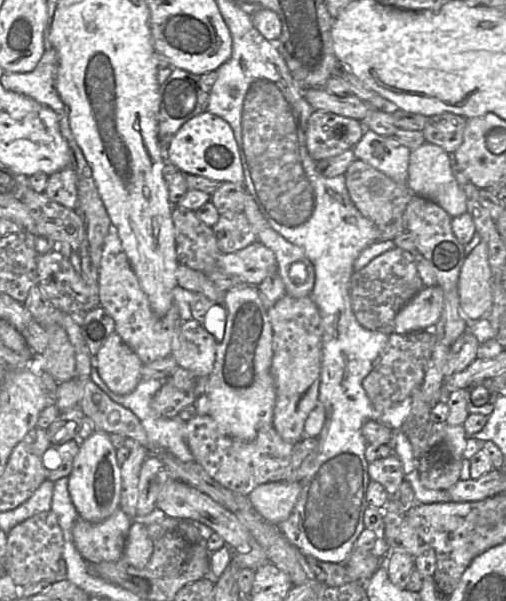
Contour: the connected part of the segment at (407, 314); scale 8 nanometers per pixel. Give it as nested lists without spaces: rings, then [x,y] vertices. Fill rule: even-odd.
[[[439,286],[424,287],[397,313],[393,333],[432,330],[441,317],[443,304],[444,295]]]

